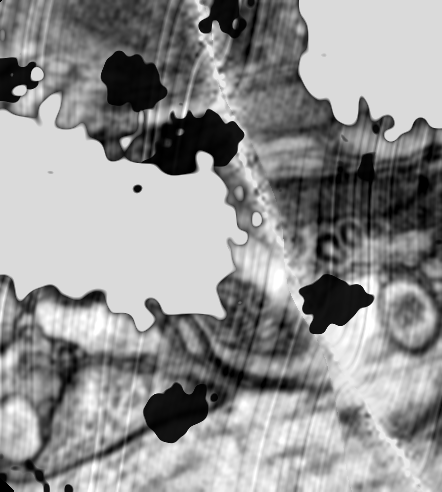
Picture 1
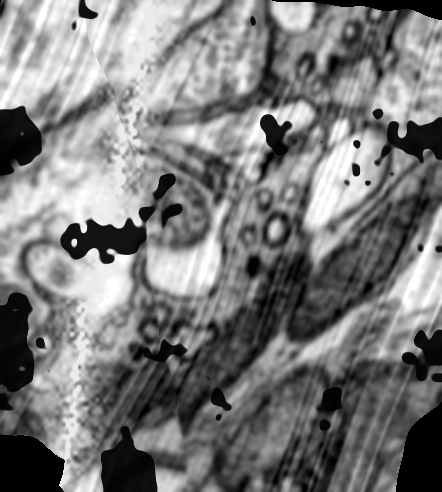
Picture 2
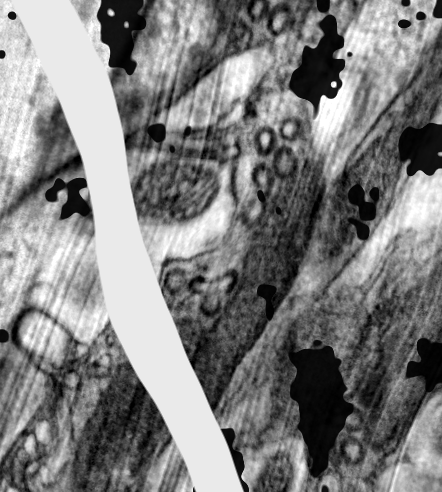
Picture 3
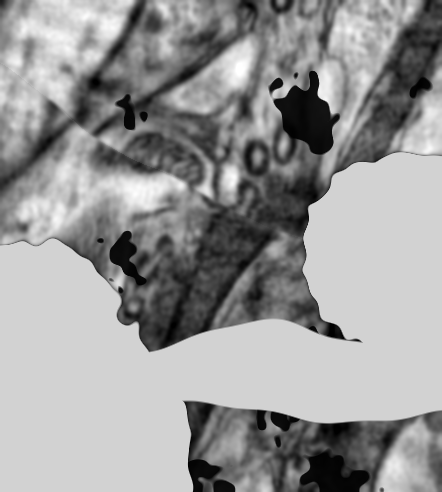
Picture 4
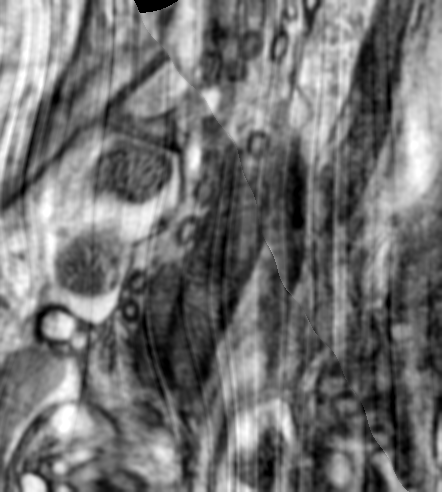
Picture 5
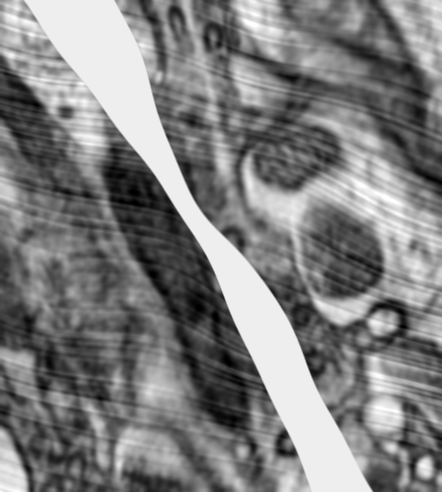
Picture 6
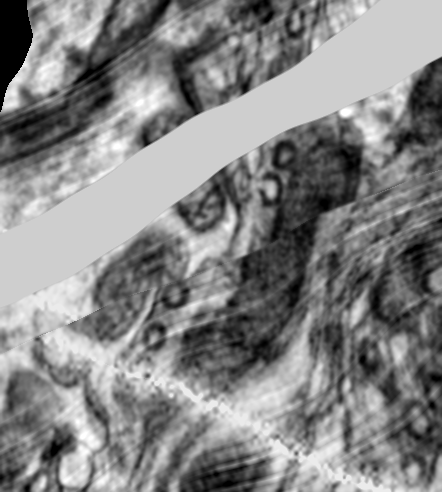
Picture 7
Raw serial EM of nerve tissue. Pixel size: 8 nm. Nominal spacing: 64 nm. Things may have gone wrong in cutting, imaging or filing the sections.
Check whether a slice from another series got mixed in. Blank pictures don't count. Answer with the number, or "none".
none

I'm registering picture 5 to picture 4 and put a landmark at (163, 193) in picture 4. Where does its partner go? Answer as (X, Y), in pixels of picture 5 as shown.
(156, 219)

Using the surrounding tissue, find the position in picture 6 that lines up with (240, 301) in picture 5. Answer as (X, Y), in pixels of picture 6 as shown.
(173, 336)

